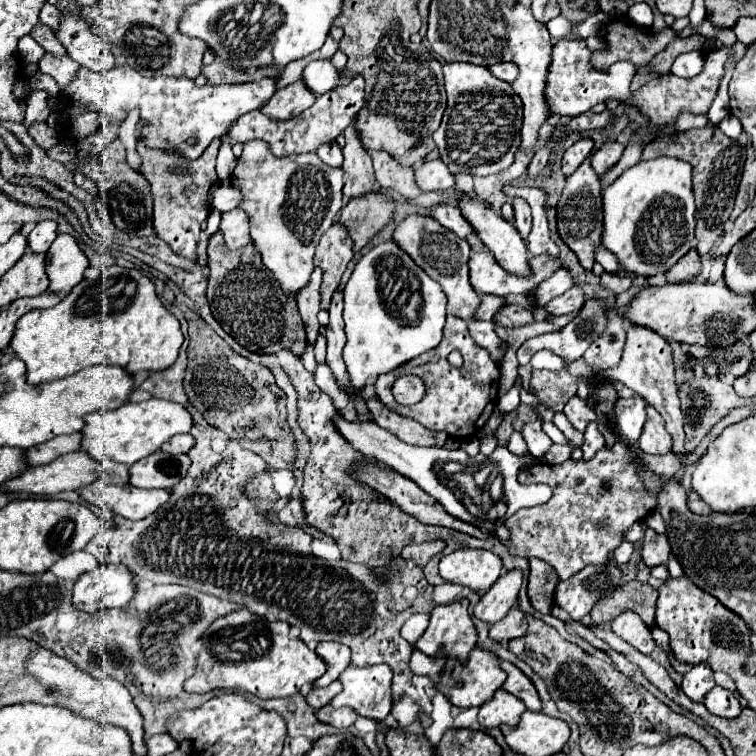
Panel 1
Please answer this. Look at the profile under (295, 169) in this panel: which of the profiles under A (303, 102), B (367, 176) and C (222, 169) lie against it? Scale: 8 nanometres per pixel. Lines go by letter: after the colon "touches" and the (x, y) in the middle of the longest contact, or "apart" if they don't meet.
A: apart
B: touches (343, 181)
C: touches (232, 170)

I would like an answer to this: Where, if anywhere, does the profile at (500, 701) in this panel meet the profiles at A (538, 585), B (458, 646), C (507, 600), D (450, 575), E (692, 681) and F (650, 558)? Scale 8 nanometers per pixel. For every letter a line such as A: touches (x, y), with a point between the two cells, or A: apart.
A: apart
B: apart
C: apart
D: apart
E: apart
F: apart

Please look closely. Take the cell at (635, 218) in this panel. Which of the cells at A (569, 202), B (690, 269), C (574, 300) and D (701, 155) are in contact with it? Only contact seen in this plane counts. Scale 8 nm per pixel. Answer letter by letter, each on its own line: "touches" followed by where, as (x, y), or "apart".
A: touches (602, 217)
B: touches (679, 260)
C: apart
D: touches (680, 160)

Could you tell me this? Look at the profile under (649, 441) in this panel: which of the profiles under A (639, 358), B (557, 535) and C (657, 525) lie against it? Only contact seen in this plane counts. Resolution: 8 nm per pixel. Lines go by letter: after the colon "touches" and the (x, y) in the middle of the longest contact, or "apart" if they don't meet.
A: touches (664, 424)
B: touches (650, 453)
C: apart

